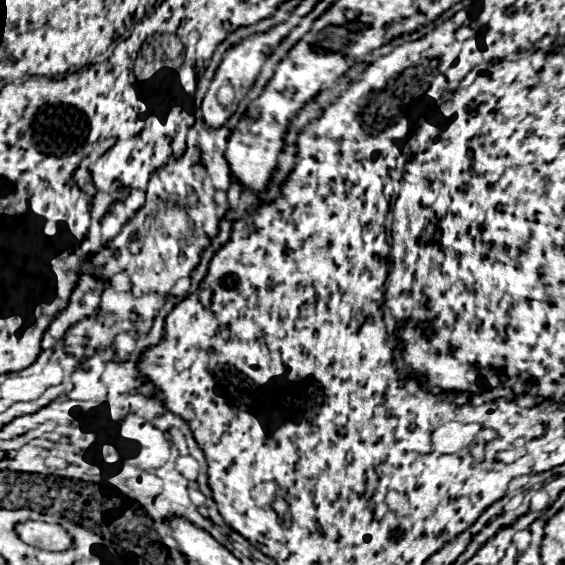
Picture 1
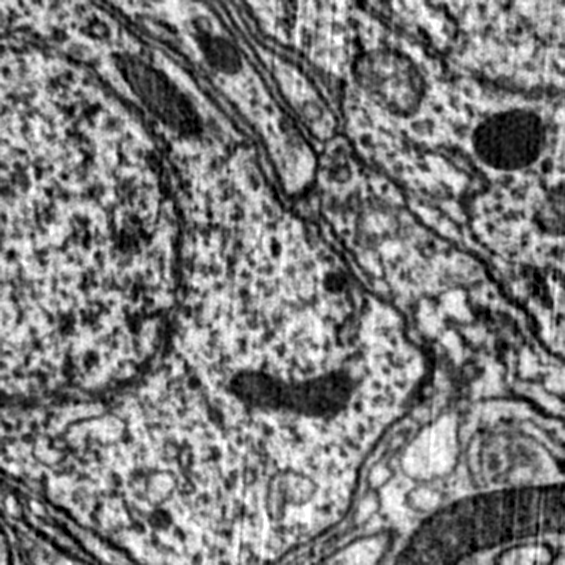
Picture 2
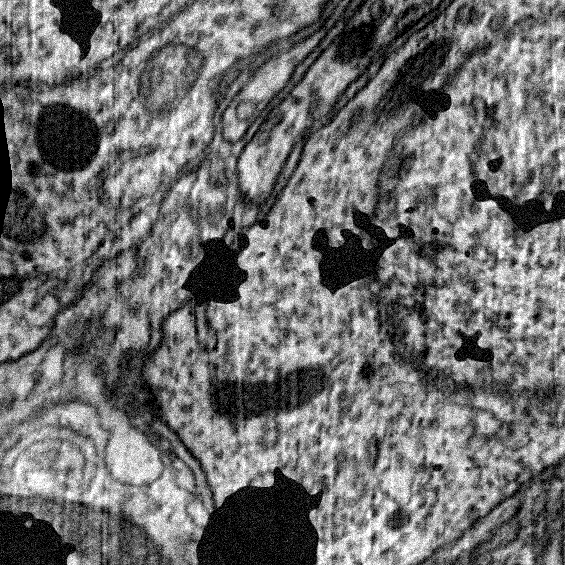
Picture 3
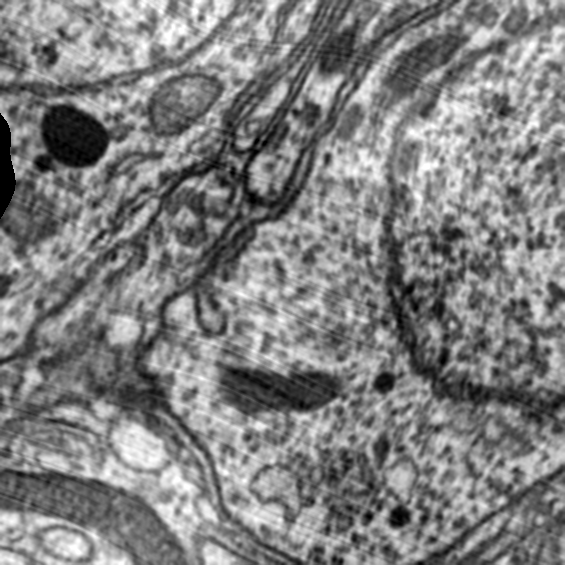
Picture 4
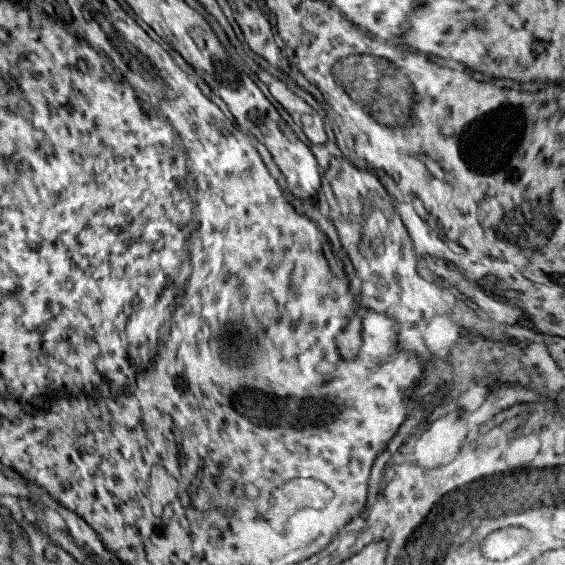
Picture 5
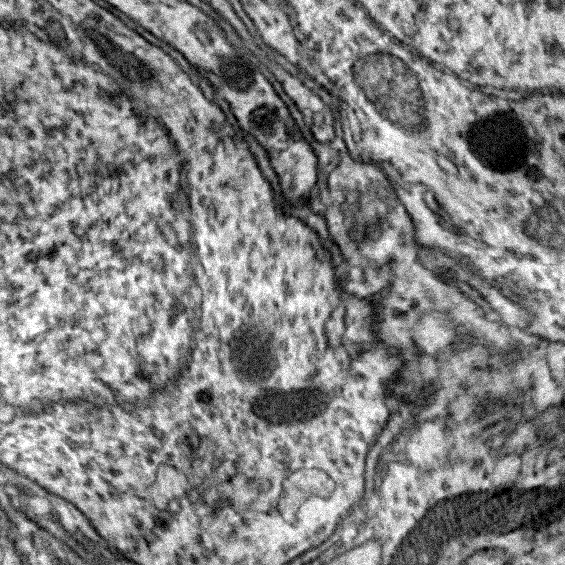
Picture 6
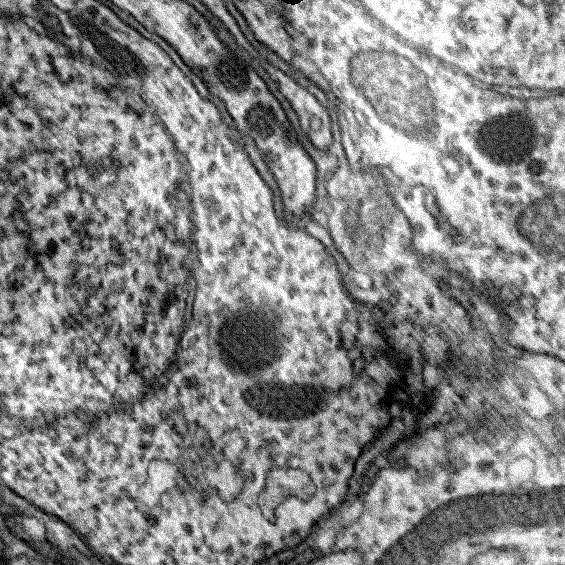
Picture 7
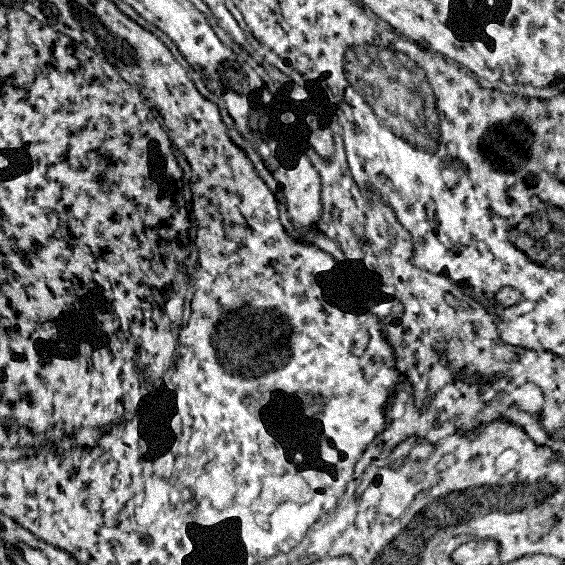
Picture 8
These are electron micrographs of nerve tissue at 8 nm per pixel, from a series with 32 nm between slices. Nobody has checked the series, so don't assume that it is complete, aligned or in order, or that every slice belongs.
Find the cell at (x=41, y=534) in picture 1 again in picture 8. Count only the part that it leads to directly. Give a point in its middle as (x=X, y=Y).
(x=475, y=554)

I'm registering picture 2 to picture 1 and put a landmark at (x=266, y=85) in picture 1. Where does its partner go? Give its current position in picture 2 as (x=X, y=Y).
(x=273, y=99)

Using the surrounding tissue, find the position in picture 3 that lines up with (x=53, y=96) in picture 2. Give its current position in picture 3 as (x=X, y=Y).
(x=502, y=92)

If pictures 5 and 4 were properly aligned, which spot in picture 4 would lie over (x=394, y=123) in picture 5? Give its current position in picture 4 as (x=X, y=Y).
(x=165, y=132)

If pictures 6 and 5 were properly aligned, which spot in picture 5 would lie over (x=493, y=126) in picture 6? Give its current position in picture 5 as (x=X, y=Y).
(x=492, y=123)

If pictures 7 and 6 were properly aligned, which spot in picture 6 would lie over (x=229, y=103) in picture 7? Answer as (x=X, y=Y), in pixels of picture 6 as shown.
(x=234, y=105)

